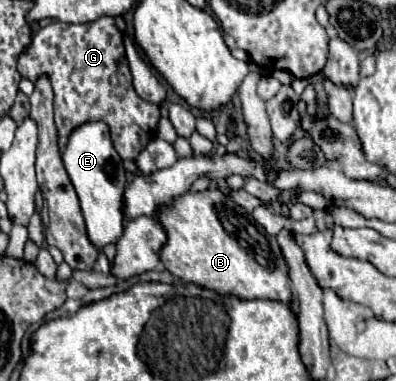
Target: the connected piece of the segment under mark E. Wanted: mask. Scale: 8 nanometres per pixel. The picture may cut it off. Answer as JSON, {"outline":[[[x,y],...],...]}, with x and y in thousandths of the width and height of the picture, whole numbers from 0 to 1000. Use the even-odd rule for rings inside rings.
{"outline":[[[225,318],[179,344],[164,396],[159,428],[179,465],[179,480],[199,512],[220,617],[240,648],[265,648],[270,638],[290,638],[311,612],[311,501],[321,486],[311,423],[290,396],[275,354],[275,328],[260,318]]]}

